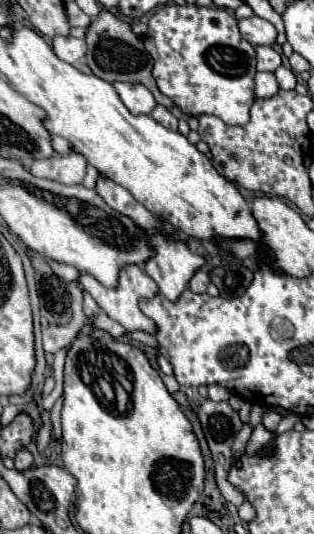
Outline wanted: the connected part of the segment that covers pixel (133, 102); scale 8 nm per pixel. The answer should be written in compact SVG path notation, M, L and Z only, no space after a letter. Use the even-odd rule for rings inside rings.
M115 83L115 89L131 115L149 115L157 107L151 91L139 83Z

